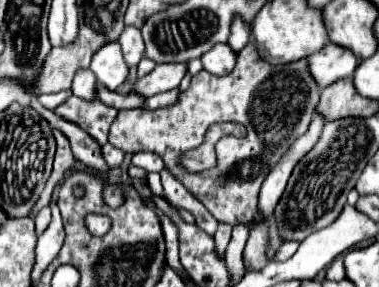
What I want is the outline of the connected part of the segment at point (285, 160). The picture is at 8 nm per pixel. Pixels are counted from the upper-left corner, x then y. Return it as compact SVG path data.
M315 116L309 126L309 132L305 132L305 136L295 140L295 144L291 144L291 148L281 156L279 164L275 164L275 168L271 168L271 172L267 174L267 180L263 182L263 188L259 192L259 210L263 212L263 216L267 216L267 218L271 216L271 212L275 210L275 206L287 186L287 180L289 180L295 164L317 144L321 130L323 130L323 118Z

